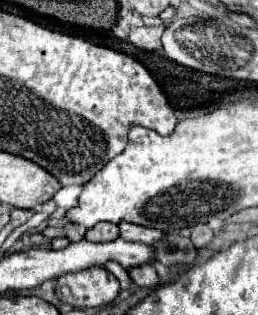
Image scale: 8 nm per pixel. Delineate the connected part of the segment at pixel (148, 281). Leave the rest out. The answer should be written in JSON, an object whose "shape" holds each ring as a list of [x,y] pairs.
{"shape":[[[138,265],[138,267],[132,267],[128,273],[138,287],[156,287],[160,281],[154,265]]]}

